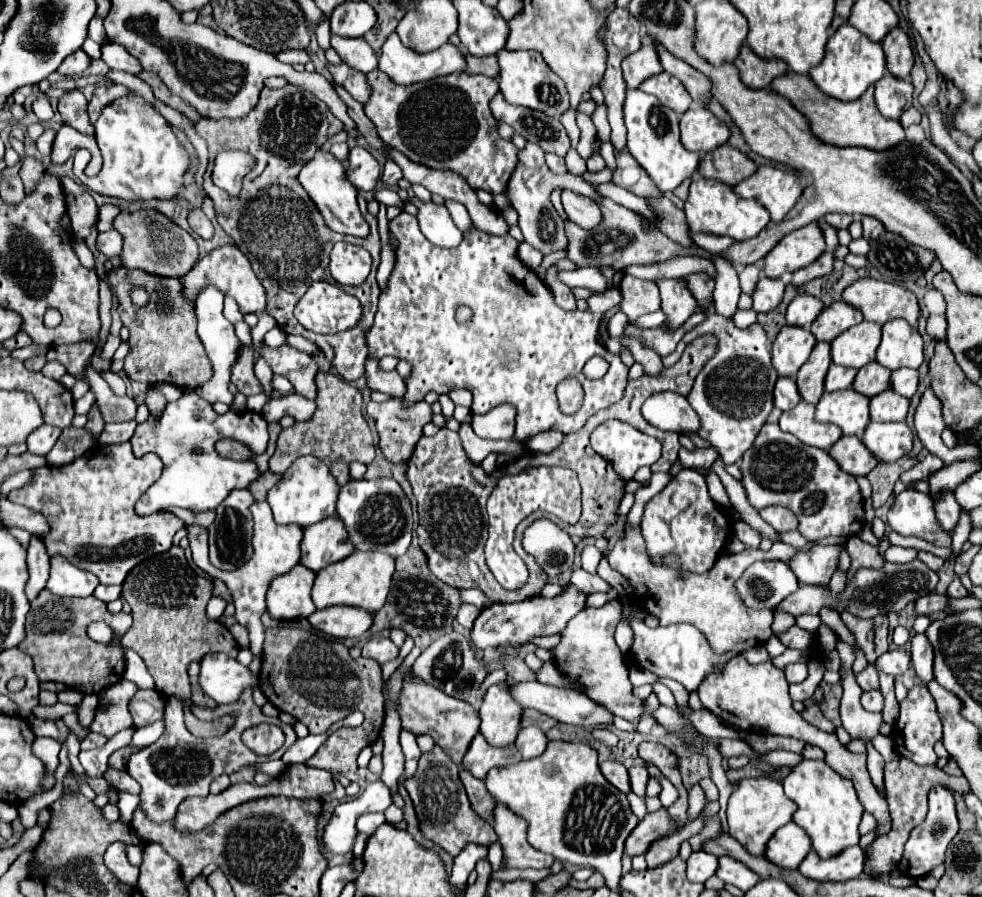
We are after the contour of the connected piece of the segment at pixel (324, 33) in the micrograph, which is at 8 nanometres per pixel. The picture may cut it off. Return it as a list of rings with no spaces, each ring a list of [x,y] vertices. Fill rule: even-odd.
[[[324,19],[316,25],[316,37],[318,37],[318,43],[322,49],[330,47],[330,21],[328,19]]]

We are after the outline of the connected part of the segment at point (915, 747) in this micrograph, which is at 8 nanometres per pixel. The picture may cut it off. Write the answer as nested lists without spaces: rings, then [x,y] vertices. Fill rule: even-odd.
[[[914,685],[908,689],[906,699],[900,703],[900,717],[894,727],[895,746],[899,754],[910,758],[919,765],[936,764],[937,755],[934,752],[934,743],[942,739],[942,723],[938,719],[938,711],[930,691],[924,685]]]

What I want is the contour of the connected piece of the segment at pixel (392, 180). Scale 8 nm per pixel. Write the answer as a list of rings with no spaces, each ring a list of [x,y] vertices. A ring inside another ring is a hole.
[[[387,160],[381,176],[383,183],[392,186],[397,184],[402,177],[403,173],[398,165],[392,160]]]

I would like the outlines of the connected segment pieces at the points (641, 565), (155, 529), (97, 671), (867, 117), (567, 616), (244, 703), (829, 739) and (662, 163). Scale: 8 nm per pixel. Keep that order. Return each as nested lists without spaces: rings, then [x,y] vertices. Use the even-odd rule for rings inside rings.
[[[624,523],[624,537],[618,539],[618,543],[606,553],[606,559],[614,571],[624,575],[628,583],[632,585],[632,599],[638,609],[658,617],[660,625],[672,625],[672,623],[692,623],[698,627],[714,653],[726,653],[726,651],[746,651],[750,647],[762,645],[770,635],[772,635],[772,611],[756,611],[744,607],[740,601],[734,581],[758,560],[781,560],[788,562],[796,553],[808,551],[816,543],[809,541],[802,549],[776,542],[770,551],[760,551],[760,549],[748,549],[736,555],[722,555],[716,565],[704,573],[704,575],[694,575],[684,569],[672,569],[672,567],[662,567],[650,561],[646,553],[646,543],[640,533],[640,527],[632,527],[630,523]]]
[[[130,443],[100,445],[90,449],[76,461],[54,467],[44,465],[34,471],[32,479],[23,488],[12,490],[8,499],[24,504],[28,509],[42,513],[52,533],[42,541],[52,555],[64,555],[72,565],[94,573],[102,585],[122,585],[128,571],[140,561],[164,553],[172,547],[172,539],[184,521],[172,513],[154,513],[140,517],[134,511],[140,495],[160,477],[162,461],[158,455],[148,453],[134,457]]]
[[[50,591],[38,593],[30,603],[30,613],[26,615],[26,637],[18,649],[34,659],[36,675],[40,681],[64,683],[80,693],[102,693],[102,689],[120,681],[124,673],[124,653],[114,645],[98,645],[86,635],[86,627],[92,621],[108,623],[116,635],[124,635],[132,627],[132,615],[120,611],[116,615],[108,613],[106,603],[96,597],[68,599],[52,595]]]
[[[788,71],[782,77],[776,77],[772,81],[770,89],[788,97],[792,101],[792,105],[810,119],[812,131],[824,143],[830,143],[836,147],[866,147],[872,151],[886,151],[886,149],[892,149],[894,145],[900,145],[902,141],[906,141],[900,121],[886,119],[878,113],[878,109],[874,105],[874,87],[872,85],[856,101],[834,101],[834,97],[826,97],[826,93],[822,93],[818,89],[818,85],[814,85],[810,81],[808,75],[798,75],[794,71]]]
[[[566,583],[566,589],[562,589],[562,593],[552,599],[532,597],[518,603],[494,603],[492,607],[484,609],[476,619],[472,629],[472,641],[476,649],[488,649],[488,647],[502,649],[508,643],[524,645],[532,637],[560,633],[566,627],[566,623],[584,607],[586,607],[586,595],[580,589],[576,589],[572,583]]]
[[[254,687],[246,689],[246,693],[242,693],[242,697],[238,701],[234,701],[230,705],[218,705],[214,709],[198,707],[194,703],[190,705],[190,711],[194,711],[194,715],[198,719],[204,719],[204,721],[212,721],[212,719],[218,719],[218,717],[228,715],[228,713],[236,715],[236,723],[226,735],[210,737],[210,739],[200,739],[200,737],[194,737],[192,733],[188,733],[186,725],[184,725],[184,703],[182,703],[182,699],[170,697],[166,701],[166,731],[150,747],[144,747],[138,753],[132,753],[130,759],[128,759],[128,769],[126,769],[142,785],[140,807],[146,811],[146,815],[152,821],[160,823],[160,821],[174,819],[174,795],[200,795],[200,797],[206,797],[210,783],[220,773],[236,773],[242,767],[248,767],[252,763],[264,763],[264,761],[270,761],[270,759],[280,759],[282,753],[298,739],[292,725],[286,725],[278,717],[266,717],[262,713],[262,709],[252,699],[252,691],[254,691]],[[260,723],[278,723],[280,729],[286,735],[284,745],[276,753],[272,753],[270,757],[258,757],[240,739],[244,729],[260,725]]]
[[[738,655],[726,665],[726,669],[722,673],[712,673],[710,677],[706,677],[704,683],[698,687],[698,695],[700,695],[702,705],[708,711],[712,711],[714,715],[718,715],[722,721],[726,721],[730,725],[738,725],[738,729],[742,729],[742,731],[762,731],[762,733],[794,737],[794,739],[818,745],[826,753],[828,765],[836,773],[840,773],[842,777],[846,777],[854,783],[860,803],[864,805],[864,809],[868,813],[872,813],[876,817],[876,825],[878,825],[876,837],[882,837],[890,831],[892,821],[888,815],[888,803],[886,803],[886,799],[882,799],[878,795],[878,791],[874,789],[874,785],[870,781],[870,775],[866,771],[866,755],[850,753],[846,747],[840,745],[836,733],[826,733],[826,731],[820,731],[820,729],[812,727],[810,723],[806,723],[800,717],[800,713],[796,713],[792,709],[792,701],[788,695],[788,681],[784,677],[784,671],[776,669],[770,661],[752,665],[742,655]]]
[[[640,89],[626,91],[624,103],[624,121],[628,129],[628,151],[638,161],[638,165],[650,175],[656,187],[666,193],[674,191],[684,179],[690,179],[700,163],[700,155],[692,153],[682,147],[680,143],[680,129],[678,129],[678,115],[662,107],[654,95],[646,95]]]

